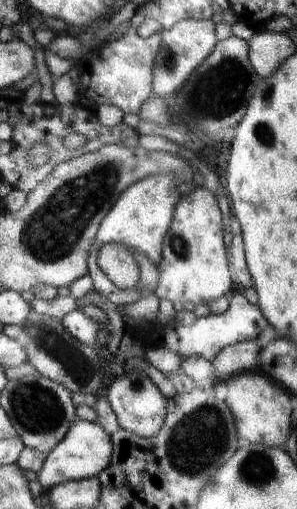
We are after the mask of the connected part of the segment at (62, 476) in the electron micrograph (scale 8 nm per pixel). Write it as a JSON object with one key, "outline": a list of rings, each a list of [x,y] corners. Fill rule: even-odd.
{"outline":[[[74,420],[64,439],[47,454],[42,469],[37,473],[38,481],[44,489],[69,481],[78,481],[97,476],[110,465],[113,456],[111,435],[96,422]]]}

